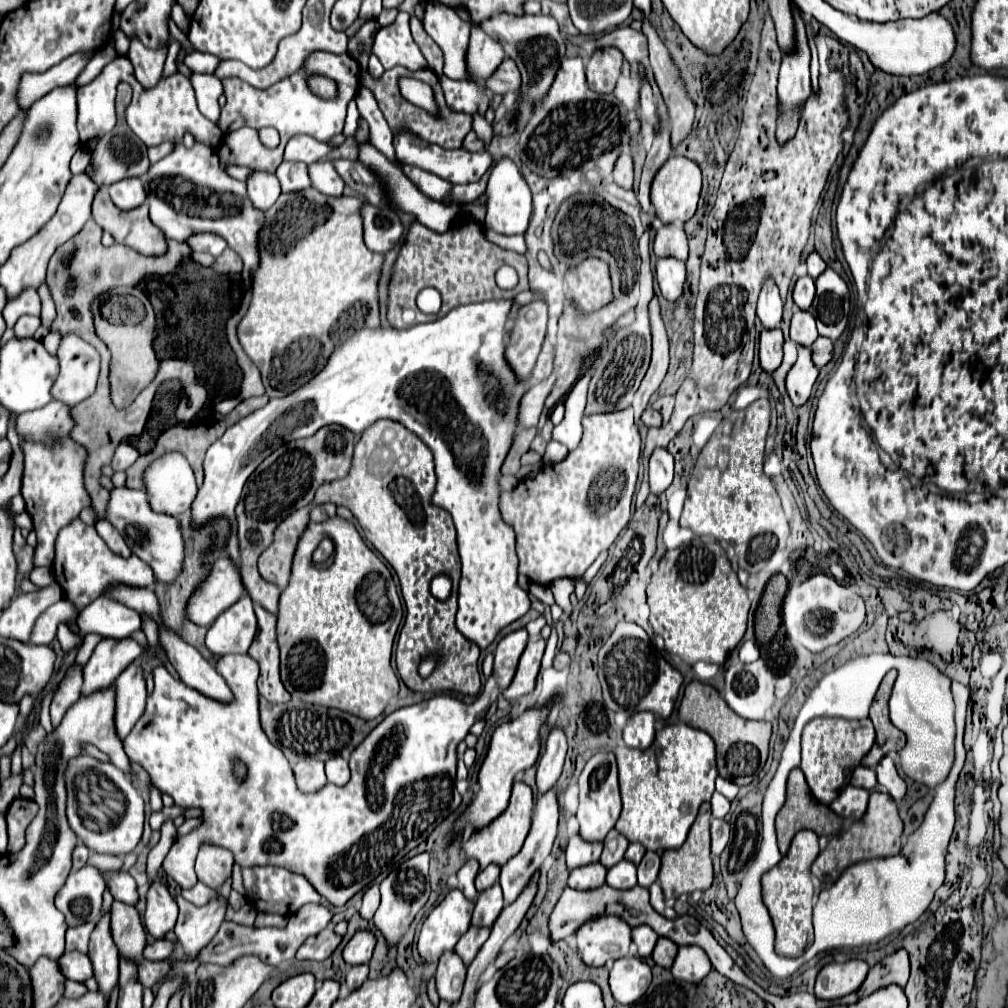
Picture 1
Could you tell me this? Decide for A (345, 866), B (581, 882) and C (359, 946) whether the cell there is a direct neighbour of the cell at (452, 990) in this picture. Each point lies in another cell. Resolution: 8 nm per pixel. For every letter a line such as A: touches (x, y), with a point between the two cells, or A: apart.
A: apart
B: apart
C: apart

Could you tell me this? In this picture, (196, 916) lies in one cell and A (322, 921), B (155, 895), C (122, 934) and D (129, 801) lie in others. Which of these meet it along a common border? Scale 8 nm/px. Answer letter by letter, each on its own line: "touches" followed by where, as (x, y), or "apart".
A: touches (212, 939)
B: touches (177, 914)
C: apart
D: apart

